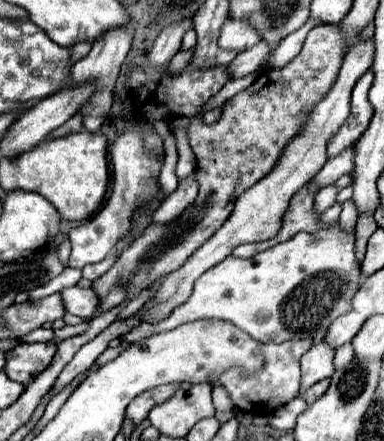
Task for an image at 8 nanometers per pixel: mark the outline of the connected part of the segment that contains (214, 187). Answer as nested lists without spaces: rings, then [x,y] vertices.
[[[338,25],[314,27],[298,57],[280,69],[268,67],[262,71],[250,87],[224,103],[222,115],[214,125],[206,125],[202,119],[194,117],[170,119],[170,127],[188,127],[190,145],[198,159],[198,197],[178,219],[172,221],[170,229],[168,225],[158,223],[146,227],[146,231],[118,257],[118,263],[92,283],[92,289],[100,299],[94,317],[118,307],[118,303],[128,303],[142,289],[152,287],[158,279],[182,267],[186,259],[226,223],[238,195],[274,169],[284,147],[298,137],[298,131],[302,131],[312,107],[326,95],[326,91],[330,91],[342,65],[342,47],[346,47],[346,39],[342,39]]]

